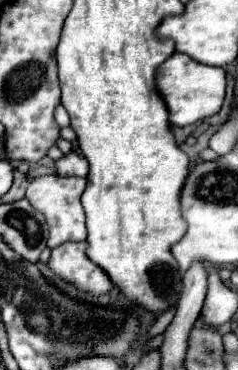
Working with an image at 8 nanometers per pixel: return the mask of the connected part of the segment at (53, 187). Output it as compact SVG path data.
M40 176L34 178L26 190L26 200L42 212L46 224L50 228L48 248L56 248L70 240L86 240L86 226L84 226L84 208L80 204L80 196L86 188L86 178L62 178L62 176Z

